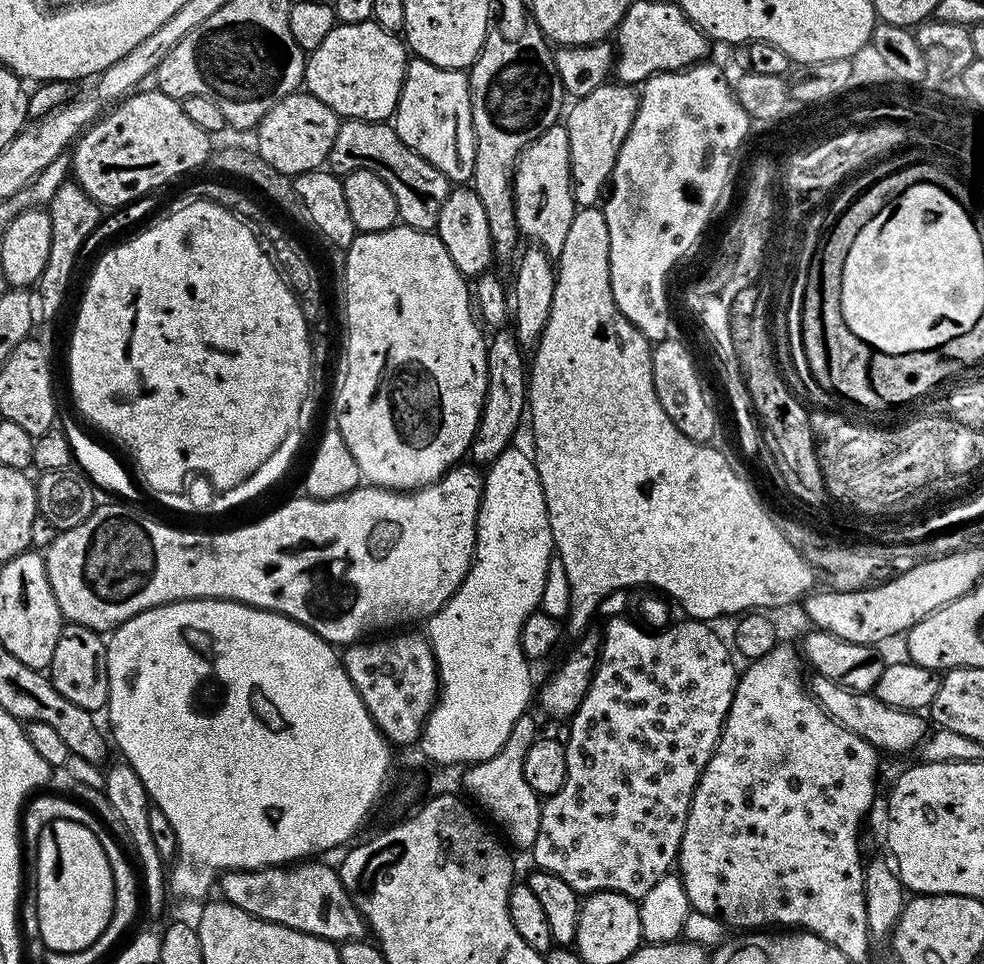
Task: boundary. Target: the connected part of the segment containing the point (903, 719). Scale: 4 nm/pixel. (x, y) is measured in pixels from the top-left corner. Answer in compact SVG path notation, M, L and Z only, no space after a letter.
M813 675L810 680L810 691L816 697L816 701L850 734L858 734L866 742L870 742L872 747L884 752L908 752L919 749L926 735L923 715L920 712L907 712L901 708L890 706L886 702L879 700L872 692L855 692L846 690L838 686L838 682L830 682L830 678Z

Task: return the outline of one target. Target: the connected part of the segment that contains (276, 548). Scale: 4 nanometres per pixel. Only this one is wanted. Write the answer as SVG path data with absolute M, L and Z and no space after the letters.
M464 462L449 468L435 484L427 484L425 488L415 489L411 494L404 490L375 486L361 486L333 500L314 500L307 494L300 494L297 500L286 501L269 516L264 516L253 524L244 524L241 528L232 528L229 532L183 532L180 528L159 524L152 516L143 516L142 513L135 512L127 503L101 503L90 514L90 518L82 522L82 526L74 526L74 530L57 532L54 542L43 553L43 557L52 593L65 621L70 624L81 624L101 634L111 633L130 618L163 604L173 604L179 600L235 600L238 604L249 604L251 608L264 608L267 612L289 616L291 620L297 620L299 624L305 624L309 630L318 633L329 644L347 646L363 641L369 634L379 633L376 632L379 628L396 630L401 626L411 625L408 624L411 620L427 621L429 616L433 616L451 598L466 578L476 554L476 515L480 509L482 493L484 482L481 469Z

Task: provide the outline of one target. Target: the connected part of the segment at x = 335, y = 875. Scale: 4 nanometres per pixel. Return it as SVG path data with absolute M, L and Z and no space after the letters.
M300 862L292 867L243 868L223 873L218 880L219 895L254 918L281 924L323 940L365 939L364 918L340 881L339 871L333 865L331 868L328 864L308 863L312 862Z

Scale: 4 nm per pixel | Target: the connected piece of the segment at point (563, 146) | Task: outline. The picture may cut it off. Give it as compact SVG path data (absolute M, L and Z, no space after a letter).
M558 122L521 152L514 173L516 222L520 235L527 239L529 236L533 245L543 248L553 258L562 254L566 234L570 234L570 226L578 211L572 185L568 130Z

